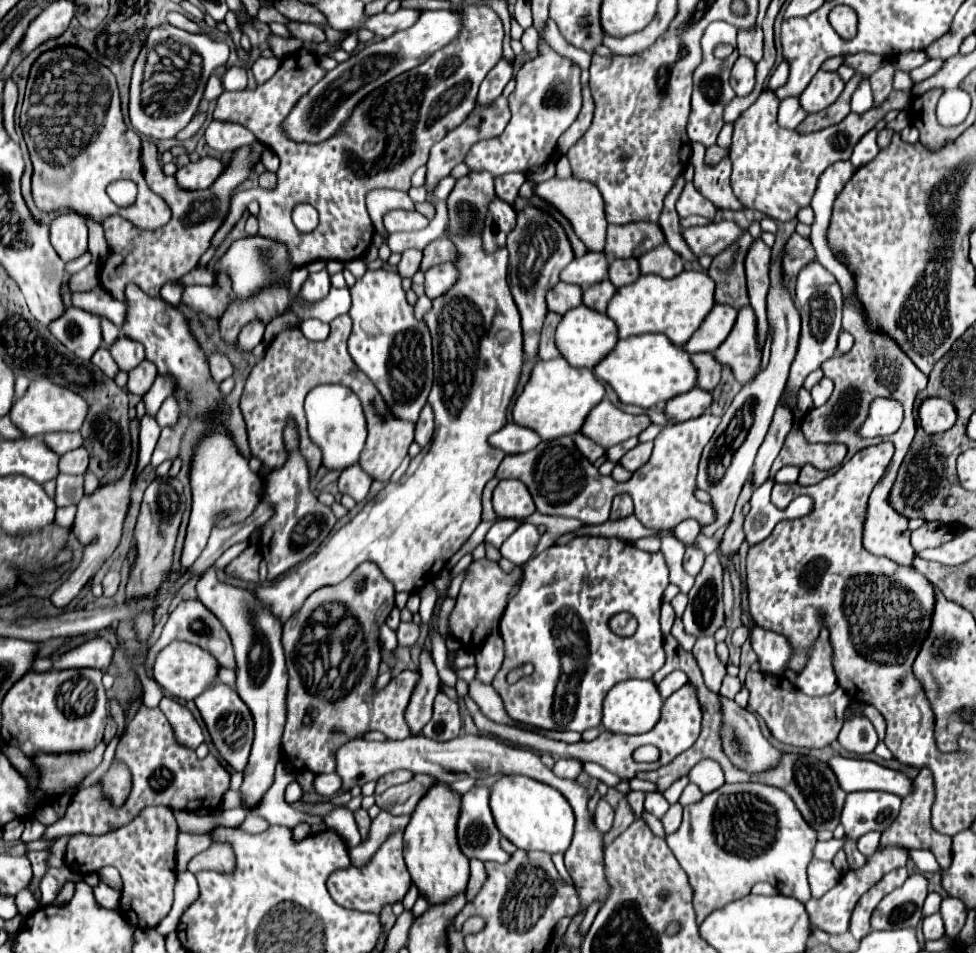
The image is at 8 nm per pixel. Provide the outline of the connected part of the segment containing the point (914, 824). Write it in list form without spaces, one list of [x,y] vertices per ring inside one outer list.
[[[920,770],[920,774],[912,782],[912,792],[902,798],[902,808],[900,808],[898,818],[894,820],[894,824],[890,828],[886,828],[882,832],[880,844],[898,844],[898,846],[904,846],[908,850],[914,850],[914,848],[918,848],[918,850],[930,850],[936,856],[940,868],[948,868],[950,862],[952,862],[952,854],[950,854],[950,850],[952,850],[952,838],[944,836],[944,834],[938,834],[936,830],[932,830],[932,824],[930,824],[932,802],[934,802],[932,774],[928,770]]]

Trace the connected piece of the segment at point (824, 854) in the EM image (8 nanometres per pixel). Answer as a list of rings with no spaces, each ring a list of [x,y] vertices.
[[[828,840],[828,842],[818,842],[816,848],[814,848],[814,858],[820,858],[820,860],[832,860],[834,854],[842,848],[842,842],[840,840]]]

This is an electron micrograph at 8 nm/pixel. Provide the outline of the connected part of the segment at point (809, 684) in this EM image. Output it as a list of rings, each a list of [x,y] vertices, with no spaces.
[[[820,632],[818,642],[810,650],[808,666],[804,668],[804,672],[800,672],[800,678],[796,678],[796,686],[804,694],[824,696],[824,694],[832,694],[838,688],[830,658],[832,658],[832,648],[828,642],[828,632],[824,634]]]

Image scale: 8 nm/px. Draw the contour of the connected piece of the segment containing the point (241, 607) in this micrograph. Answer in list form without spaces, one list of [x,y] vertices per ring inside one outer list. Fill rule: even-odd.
[[[214,568],[202,574],[200,582],[196,584],[196,594],[198,600],[204,602],[204,606],[216,614],[216,618],[220,618],[232,638],[236,656],[236,692],[254,718],[254,744],[244,770],[240,798],[244,808],[256,808],[274,782],[274,768],[280,760],[280,738],[286,724],[288,672],[282,650],[282,624],[268,610],[264,610],[254,592],[218,582]]]

